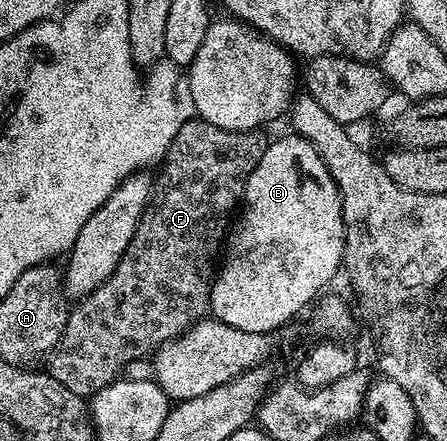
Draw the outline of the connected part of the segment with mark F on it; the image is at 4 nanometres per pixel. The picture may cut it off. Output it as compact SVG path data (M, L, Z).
M192 120L185 123L181 128L181 132L177 132L177 136L173 136L173 140L167 145L167 154L161 163L163 171L160 172L159 178L157 174L157 177L154 179L151 200L148 202L145 212L137 224L137 232L133 232L133 240L129 244L125 256L121 256L113 276L109 276L109 280L105 280L105 284L101 284L93 293L82 299L76 305L79 306L76 310L74 307L70 311L64 332L60 336L60 342L49 355L49 361L51 361L49 373L61 384L65 384L65 388L69 388L69 392L80 396L96 394L101 388L105 388L111 382L116 381L124 373L122 370L130 362L135 362L138 358L145 357L146 354L148 356L154 355L160 346L163 346L166 342L173 341L174 338L190 329L192 325L208 317L211 309L211 286L217 273L217 259L220 257L221 247L224 245L229 233L227 221L230 220L231 213L233 213L233 218L237 207L242 203L243 193L247 187L249 176L253 172L253 168L257 168L257 164L263 155L265 138L262 138L261 135L262 133L253 130L226 130L225 128L217 128L213 124L202 120Z

